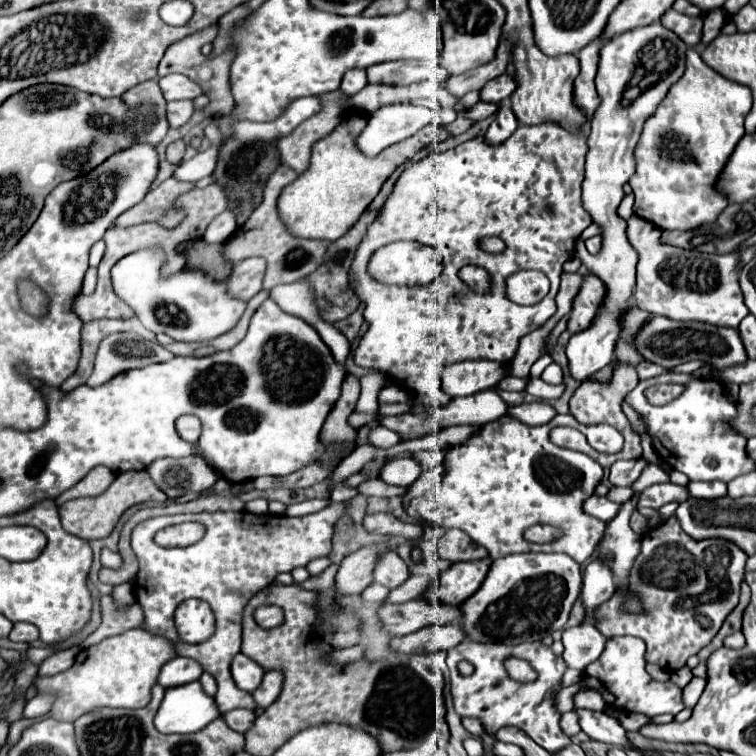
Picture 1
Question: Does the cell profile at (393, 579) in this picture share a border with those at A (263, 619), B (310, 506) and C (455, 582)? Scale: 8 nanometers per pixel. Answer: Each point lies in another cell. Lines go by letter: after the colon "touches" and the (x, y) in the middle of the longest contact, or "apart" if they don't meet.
A: apart
B: apart
C: apart

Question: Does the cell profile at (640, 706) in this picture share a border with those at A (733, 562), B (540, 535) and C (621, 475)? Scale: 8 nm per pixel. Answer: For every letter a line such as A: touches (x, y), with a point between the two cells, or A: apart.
A: touches (633, 635)
B: apart
C: apart

